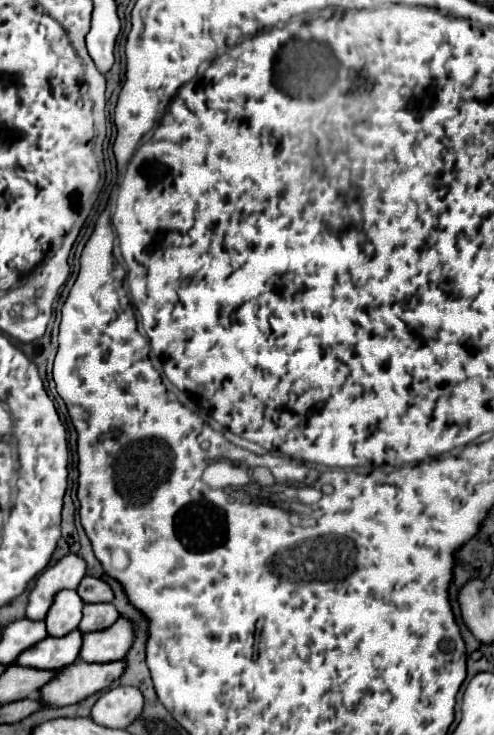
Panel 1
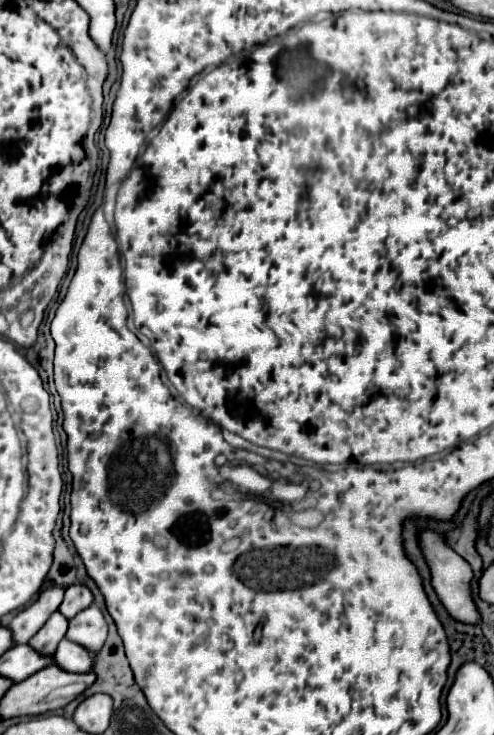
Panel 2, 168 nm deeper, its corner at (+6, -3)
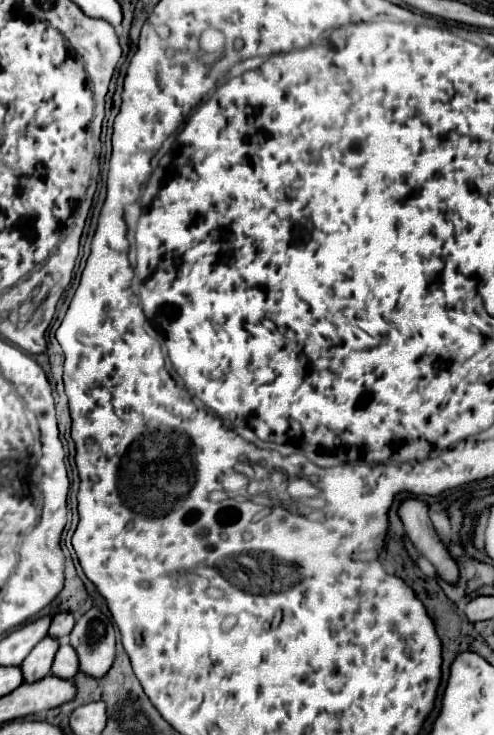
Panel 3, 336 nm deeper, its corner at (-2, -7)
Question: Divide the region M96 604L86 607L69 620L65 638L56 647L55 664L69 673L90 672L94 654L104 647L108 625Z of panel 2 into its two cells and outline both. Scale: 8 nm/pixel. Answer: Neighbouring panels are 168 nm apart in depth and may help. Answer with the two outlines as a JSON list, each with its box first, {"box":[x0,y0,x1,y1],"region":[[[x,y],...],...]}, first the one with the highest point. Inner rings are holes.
[{"box":[65,604,108,654],"region":[[[96,604],[86,607],[69,620],[65,638],[96,654],[107,640],[108,625]]]},{"box":[52,638,94,673],"region":[[[66,638],[60,641],[52,656],[55,664],[63,671],[69,671],[69,673],[90,672],[94,663],[94,654],[84,649],[82,645],[77,645],[77,643]]]}]

